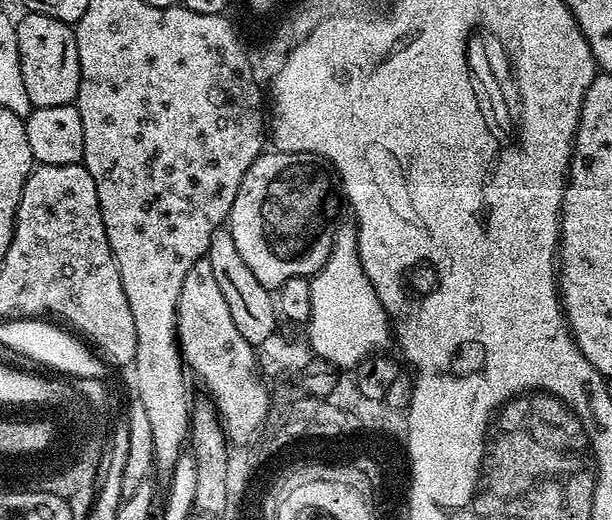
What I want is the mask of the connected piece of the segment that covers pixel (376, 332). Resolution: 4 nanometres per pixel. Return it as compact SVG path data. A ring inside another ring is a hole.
M341 221L336 227L334 244L326 264L310 278L310 312L312 317L306 323L306 337L311 351L317 359L325 358L327 365L355 368L365 358L371 358L390 342L390 323L384 305L378 300L376 289L364 275L362 260L358 256L358 236L351 221Z

